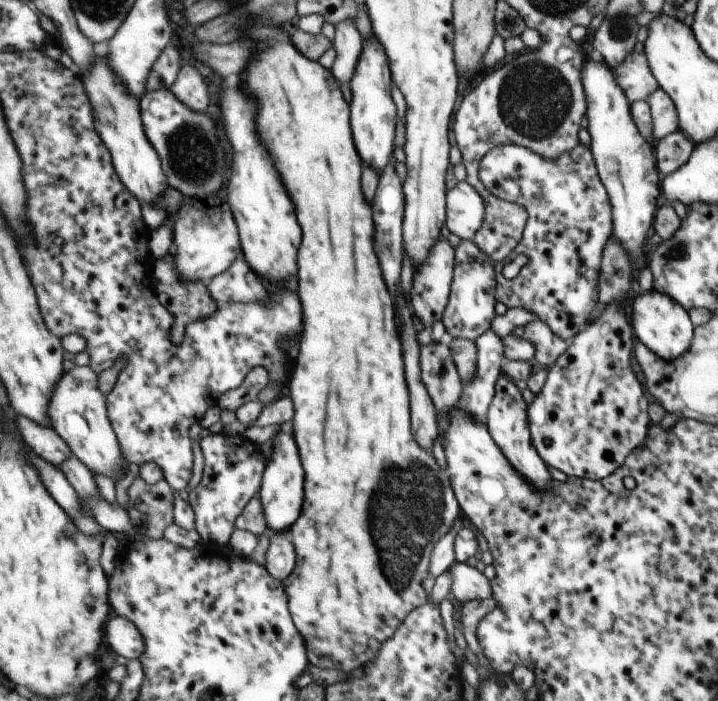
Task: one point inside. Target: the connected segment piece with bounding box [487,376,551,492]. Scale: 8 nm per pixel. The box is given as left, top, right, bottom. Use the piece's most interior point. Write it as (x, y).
(507, 423)

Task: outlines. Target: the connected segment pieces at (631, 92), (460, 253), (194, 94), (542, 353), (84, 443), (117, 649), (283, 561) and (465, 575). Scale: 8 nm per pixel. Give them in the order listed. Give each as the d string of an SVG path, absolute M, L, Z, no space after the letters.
M637 52L627 54L619 62L619 66L613 68L615 68L613 70L615 82L627 96L629 104L639 100L647 102L647 98L651 98L651 92L659 90L659 82L655 80L655 76L651 76L651 66L647 64L645 54L637 54Z
M461 240L455 248L455 260L453 260L453 278L449 286L449 302L443 312L443 326L445 330L455 338L465 338L475 342L481 334L485 334L491 328L491 320L495 318L493 306L495 306L495 274L493 274L493 262L473 244L473 240Z
M187 64L183 66L183 72L175 80L175 86L171 86L171 92L191 110L195 112L205 112L211 106L211 94L209 94L209 84L205 82L203 74L193 66Z
M537 318L525 326L519 326L513 330L513 336L525 338L529 344L535 346L535 366L539 368L551 368L557 358L567 350L569 342L559 340L551 330L539 322Z
M75 366L63 374L51 396L49 418L59 436L71 446L73 456L81 458L95 474L109 476L113 482L125 476L129 462L123 456L123 446L109 416L109 400L99 388L99 374L91 366Z
M111 618L105 630L105 644L117 656L125 656L127 660L139 660L145 652L145 638L139 628L127 618Z
M269 530L269 552L267 552L267 568L271 570L271 574L275 578L279 578L281 582L285 582L291 572L295 570L295 548L291 542L291 536L287 536L289 532L277 532L277 530Z
M453 562L449 568L451 576L451 594L449 598L455 598L459 602L471 602L471 600L485 600L491 596L491 580L487 580L477 568L471 568L467 564Z

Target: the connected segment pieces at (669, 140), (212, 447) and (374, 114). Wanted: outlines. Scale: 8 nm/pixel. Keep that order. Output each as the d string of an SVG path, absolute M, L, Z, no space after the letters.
M681 130L657 140L655 158L657 158L659 174L663 174L663 176L673 174L679 166L683 166L689 160L693 148L695 148L693 142Z
M203 434L201 450L205 456L205 468L201 484L189 492L189 504L197 516L197 530L203 536L203 544L215 544L217 548L229 548L233 534L237 530L237 520L245 514L247 506L263 490L263 480L267 472L267 456L263 450L243 436Z
M375 38L363 40L361 56L355 64L355 72L351 76L351 126L355 126L355 146L359 146L359 154L363 154L363 162L373 166L375 170L383 170L391 160L393 152L393 130L395 130L395 106L389 94L389 66L387 54Z

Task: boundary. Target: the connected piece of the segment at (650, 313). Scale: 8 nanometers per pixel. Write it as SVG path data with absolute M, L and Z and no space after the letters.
M655 290L639 294L631 304L631 324L635 326L635 336L639 336L639 342L645 348L651 348L651 352L655 352L661 360L675 362L675 358L681 358L687 350L691 350L691 330L695 330L695 324L691 324L689 312L665 294Z

